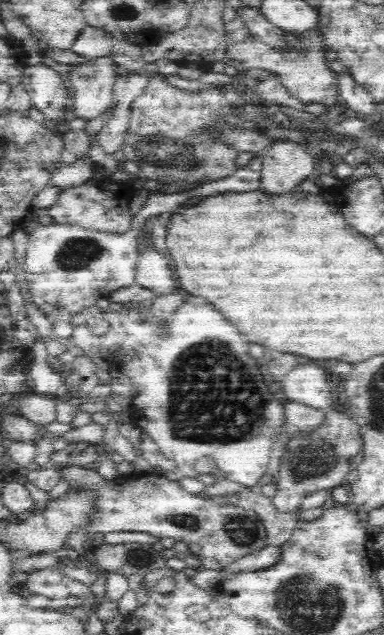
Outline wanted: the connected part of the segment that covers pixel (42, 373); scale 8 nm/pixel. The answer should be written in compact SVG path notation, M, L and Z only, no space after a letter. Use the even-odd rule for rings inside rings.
M41 336L37 338L37 342L33 344L33 362L31 362L31 388L33 392L37 392L39 396L55 396L55 392L59 390L59 386L63 384L63 376L57 374L49 362L47 362L47 346L43 344Z

